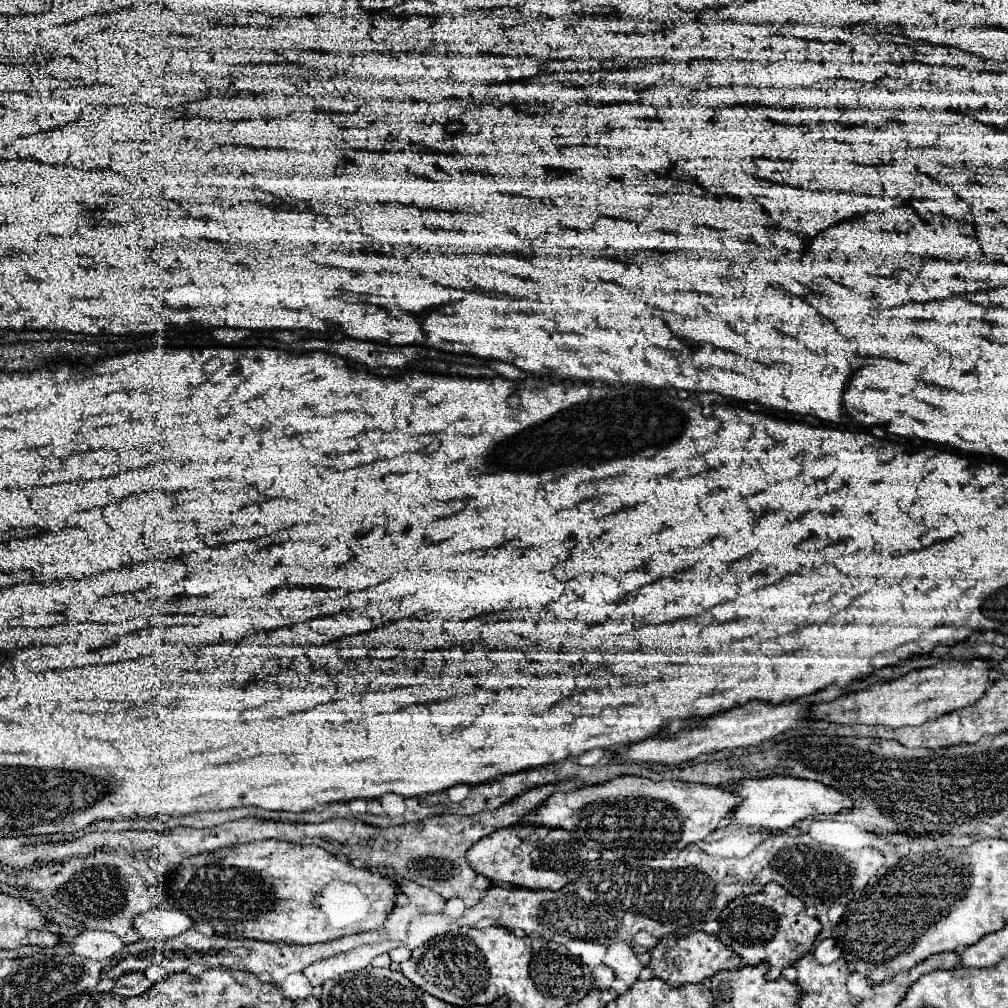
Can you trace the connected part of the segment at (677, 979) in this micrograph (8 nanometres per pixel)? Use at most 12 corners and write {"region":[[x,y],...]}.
{"region":[[671,935],[651,949],[655,977],[701,983],[743,959],[717,935]]}

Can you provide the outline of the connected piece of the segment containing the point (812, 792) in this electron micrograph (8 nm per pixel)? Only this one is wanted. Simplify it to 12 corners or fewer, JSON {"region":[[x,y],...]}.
{"region":[[767,777],[737,783],[729,823],[787,829],[853,809],[835,787]]}

